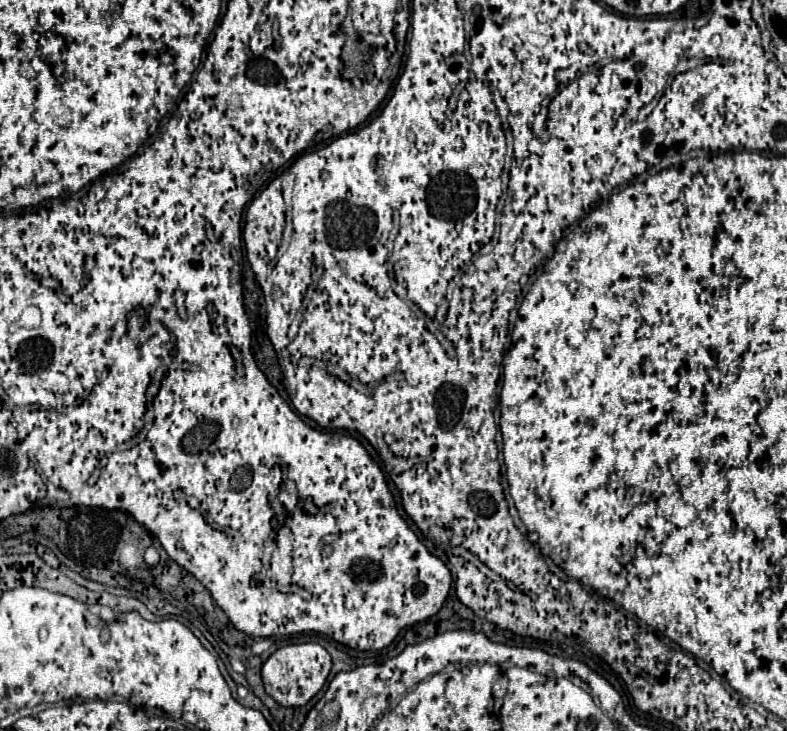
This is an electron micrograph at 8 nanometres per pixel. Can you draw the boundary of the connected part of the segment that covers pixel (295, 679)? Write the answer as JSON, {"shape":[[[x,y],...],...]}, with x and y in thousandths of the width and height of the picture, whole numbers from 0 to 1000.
{"shape":[[[379,880],[363,882],[348,891],[333,910],[333,932],[338,948],[361,967],[384,967],[389,964],[414,934],[422,904],[417,891],[404,880]]]}

